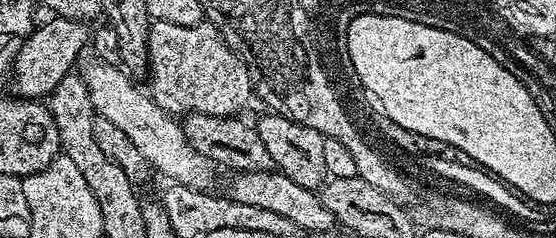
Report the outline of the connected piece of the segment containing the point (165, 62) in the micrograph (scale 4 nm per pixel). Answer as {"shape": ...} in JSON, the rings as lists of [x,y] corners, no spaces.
{"shape":[[[154,21],[149,28],[149,69],[147,79],[153,85],[151,97],[159,103],[167,113],[174,116],[190,114],[206,114],[207,116],[237,116],[254,97],[253,85],[249,79],[249,69],[245,67],[241,57],[223,40],[223,36],[215,27],[202,24],[200,26],[184,26],[170,22]]]}

